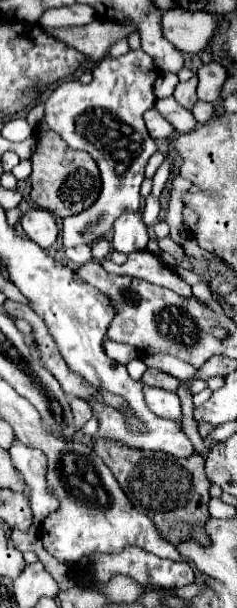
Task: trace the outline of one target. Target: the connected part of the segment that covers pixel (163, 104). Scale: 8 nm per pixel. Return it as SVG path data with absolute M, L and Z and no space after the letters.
M173 97L157 99L155 109L175 127L177 133L185 133L185 131L191 131L191 129L197 127L197 121L195 121L193 113L187 111L185 107L181 107Z

